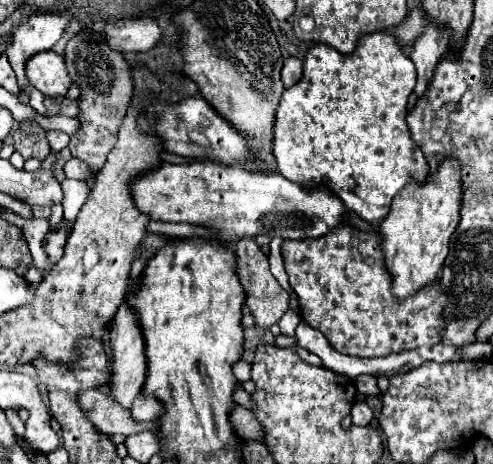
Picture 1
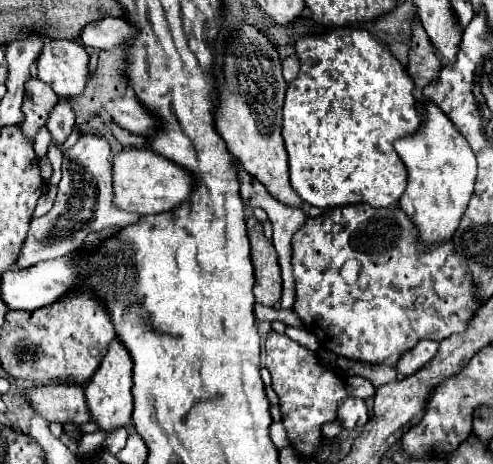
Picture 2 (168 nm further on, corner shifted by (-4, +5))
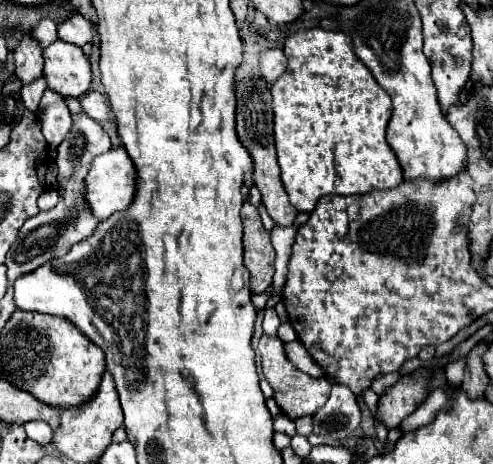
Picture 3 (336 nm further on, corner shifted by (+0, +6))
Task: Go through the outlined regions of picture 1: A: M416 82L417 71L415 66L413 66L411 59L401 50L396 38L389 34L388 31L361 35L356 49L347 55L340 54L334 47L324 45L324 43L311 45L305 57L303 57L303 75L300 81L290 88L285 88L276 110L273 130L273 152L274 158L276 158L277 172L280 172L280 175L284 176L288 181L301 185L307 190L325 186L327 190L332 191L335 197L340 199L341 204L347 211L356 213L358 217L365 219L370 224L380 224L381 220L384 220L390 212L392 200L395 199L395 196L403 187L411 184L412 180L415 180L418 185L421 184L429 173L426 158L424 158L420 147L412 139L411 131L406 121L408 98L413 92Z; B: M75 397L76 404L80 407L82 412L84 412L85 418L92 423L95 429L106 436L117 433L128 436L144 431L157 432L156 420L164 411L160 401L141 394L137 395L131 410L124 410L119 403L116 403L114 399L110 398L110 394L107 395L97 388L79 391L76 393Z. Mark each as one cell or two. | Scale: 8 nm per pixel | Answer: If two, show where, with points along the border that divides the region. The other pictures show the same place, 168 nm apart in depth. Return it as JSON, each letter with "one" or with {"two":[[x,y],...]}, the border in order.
{"A":"one","B":{"two":[[131,410],[130,416],[136,422],[155,421]]}}

